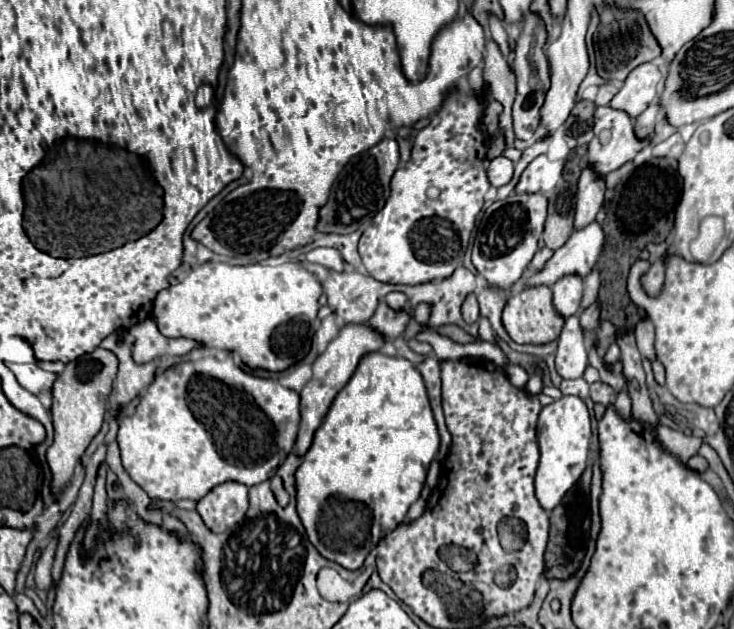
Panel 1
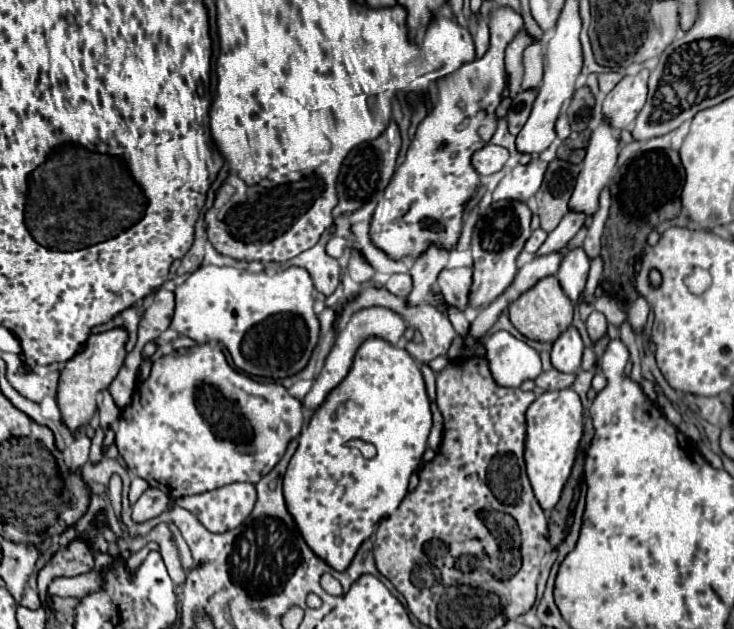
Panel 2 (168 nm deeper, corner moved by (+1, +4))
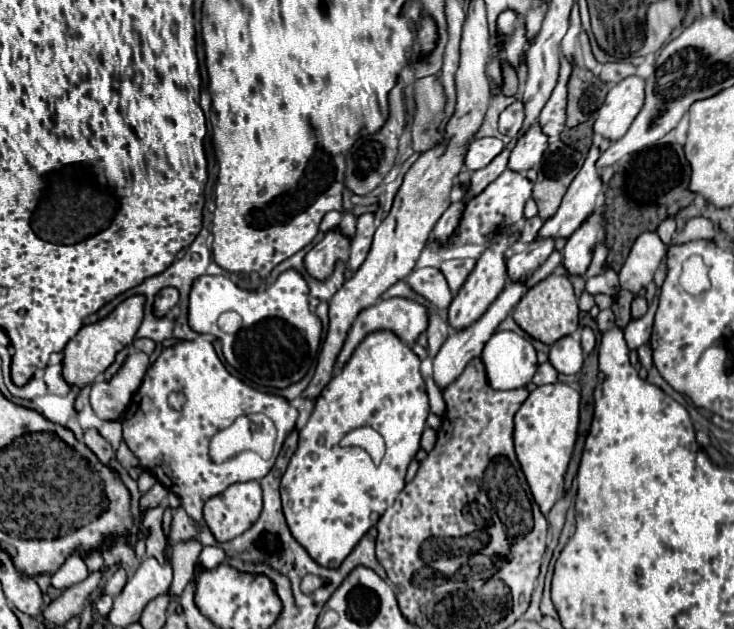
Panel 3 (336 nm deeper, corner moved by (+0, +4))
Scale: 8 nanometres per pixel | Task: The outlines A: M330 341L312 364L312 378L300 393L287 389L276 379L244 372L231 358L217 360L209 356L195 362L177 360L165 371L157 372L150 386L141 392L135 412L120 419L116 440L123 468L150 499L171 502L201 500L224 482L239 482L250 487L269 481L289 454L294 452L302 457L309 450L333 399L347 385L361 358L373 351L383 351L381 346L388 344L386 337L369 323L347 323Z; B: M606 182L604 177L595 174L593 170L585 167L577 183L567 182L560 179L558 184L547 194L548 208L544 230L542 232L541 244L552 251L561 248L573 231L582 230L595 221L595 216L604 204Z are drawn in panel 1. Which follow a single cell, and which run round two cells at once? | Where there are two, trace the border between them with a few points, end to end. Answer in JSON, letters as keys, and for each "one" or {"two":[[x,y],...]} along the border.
{"A":{"two":[[300,393],[299,427],[293,444],[293,451]]},"B":{"two":[[577,183],[572,218],[572,228],[574,230]]}}

